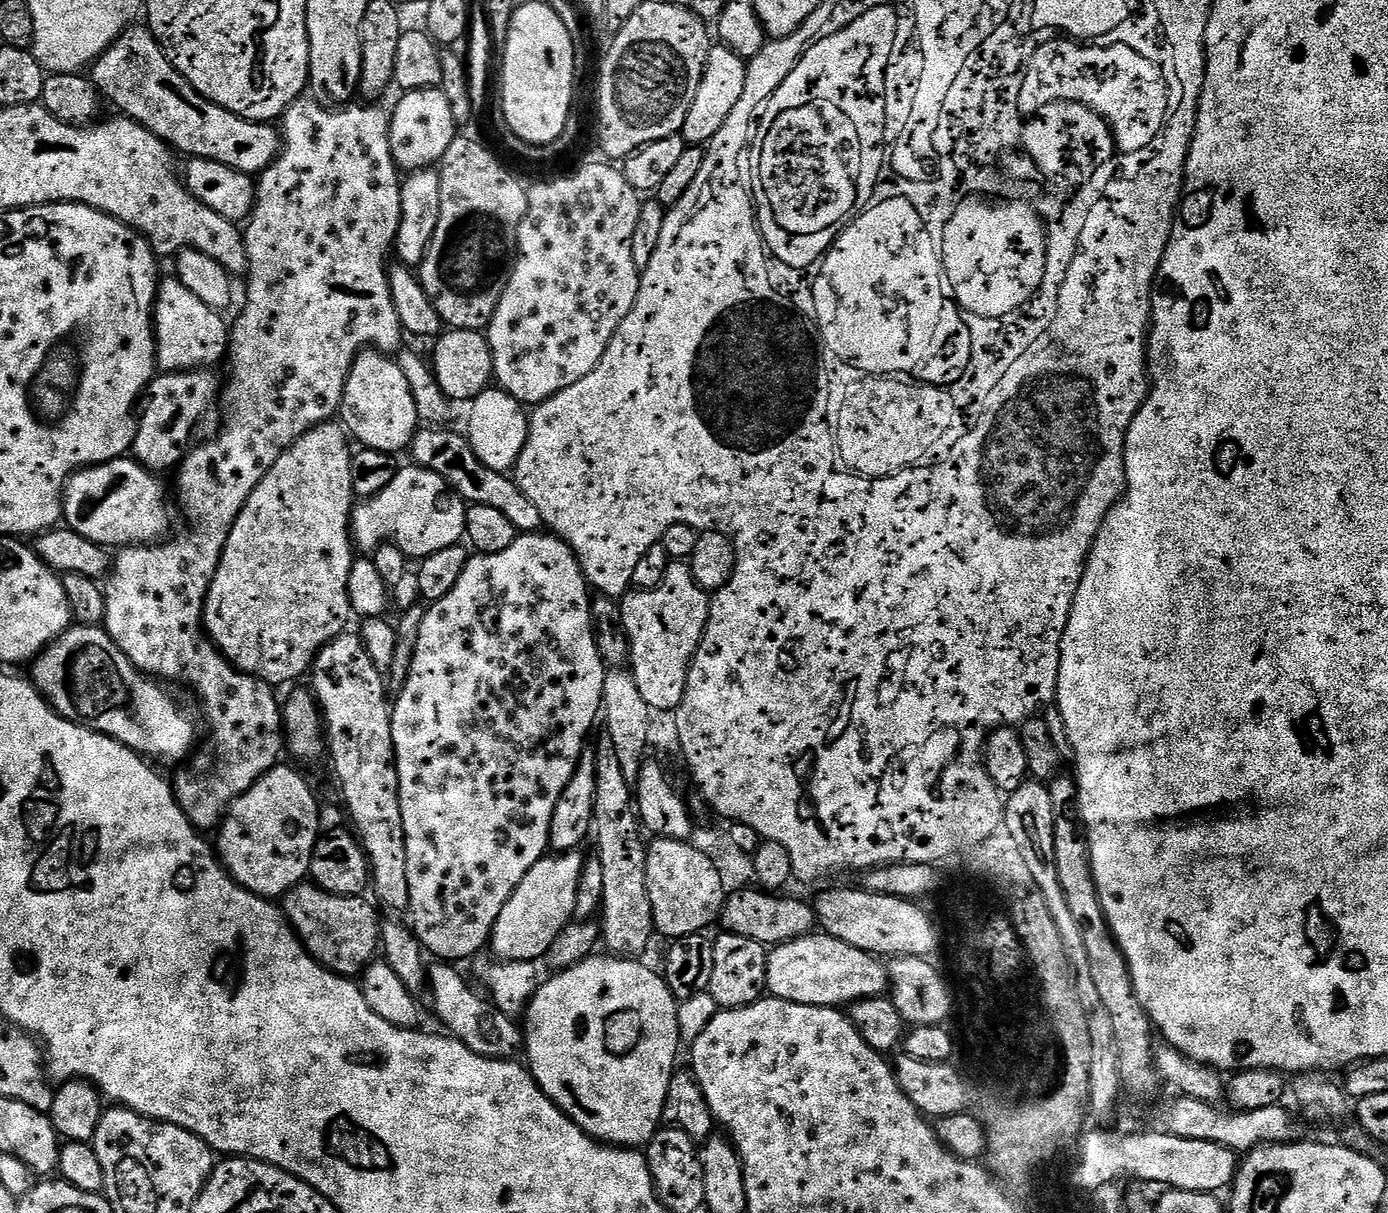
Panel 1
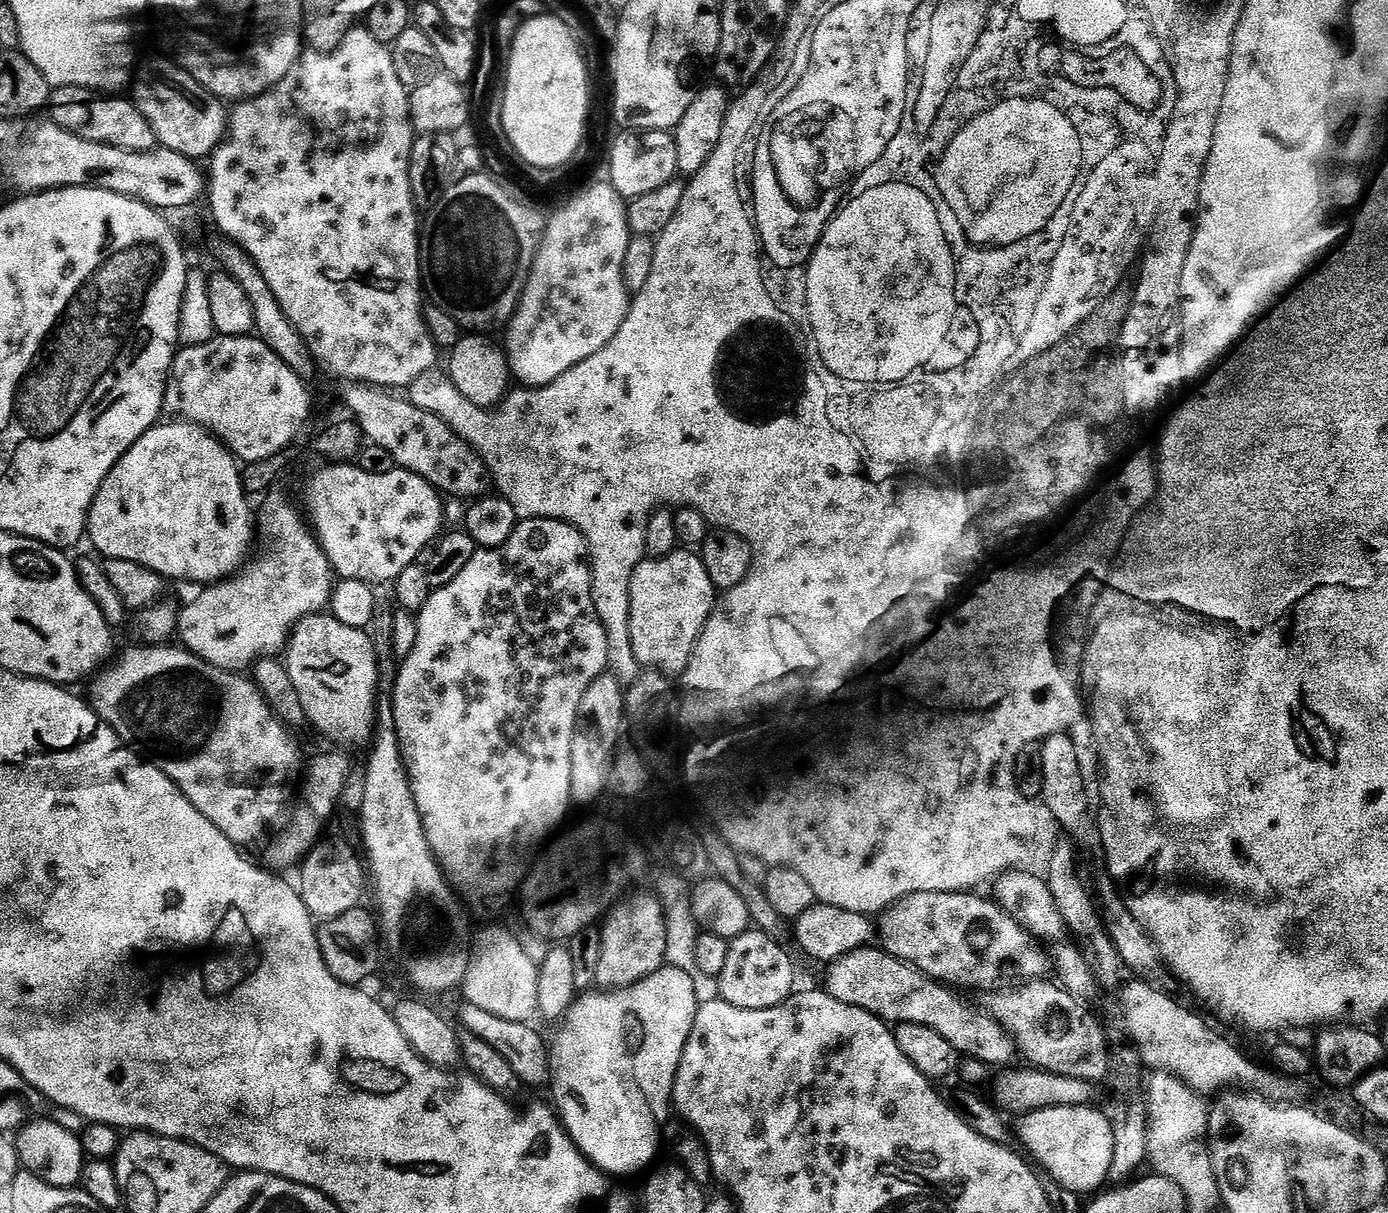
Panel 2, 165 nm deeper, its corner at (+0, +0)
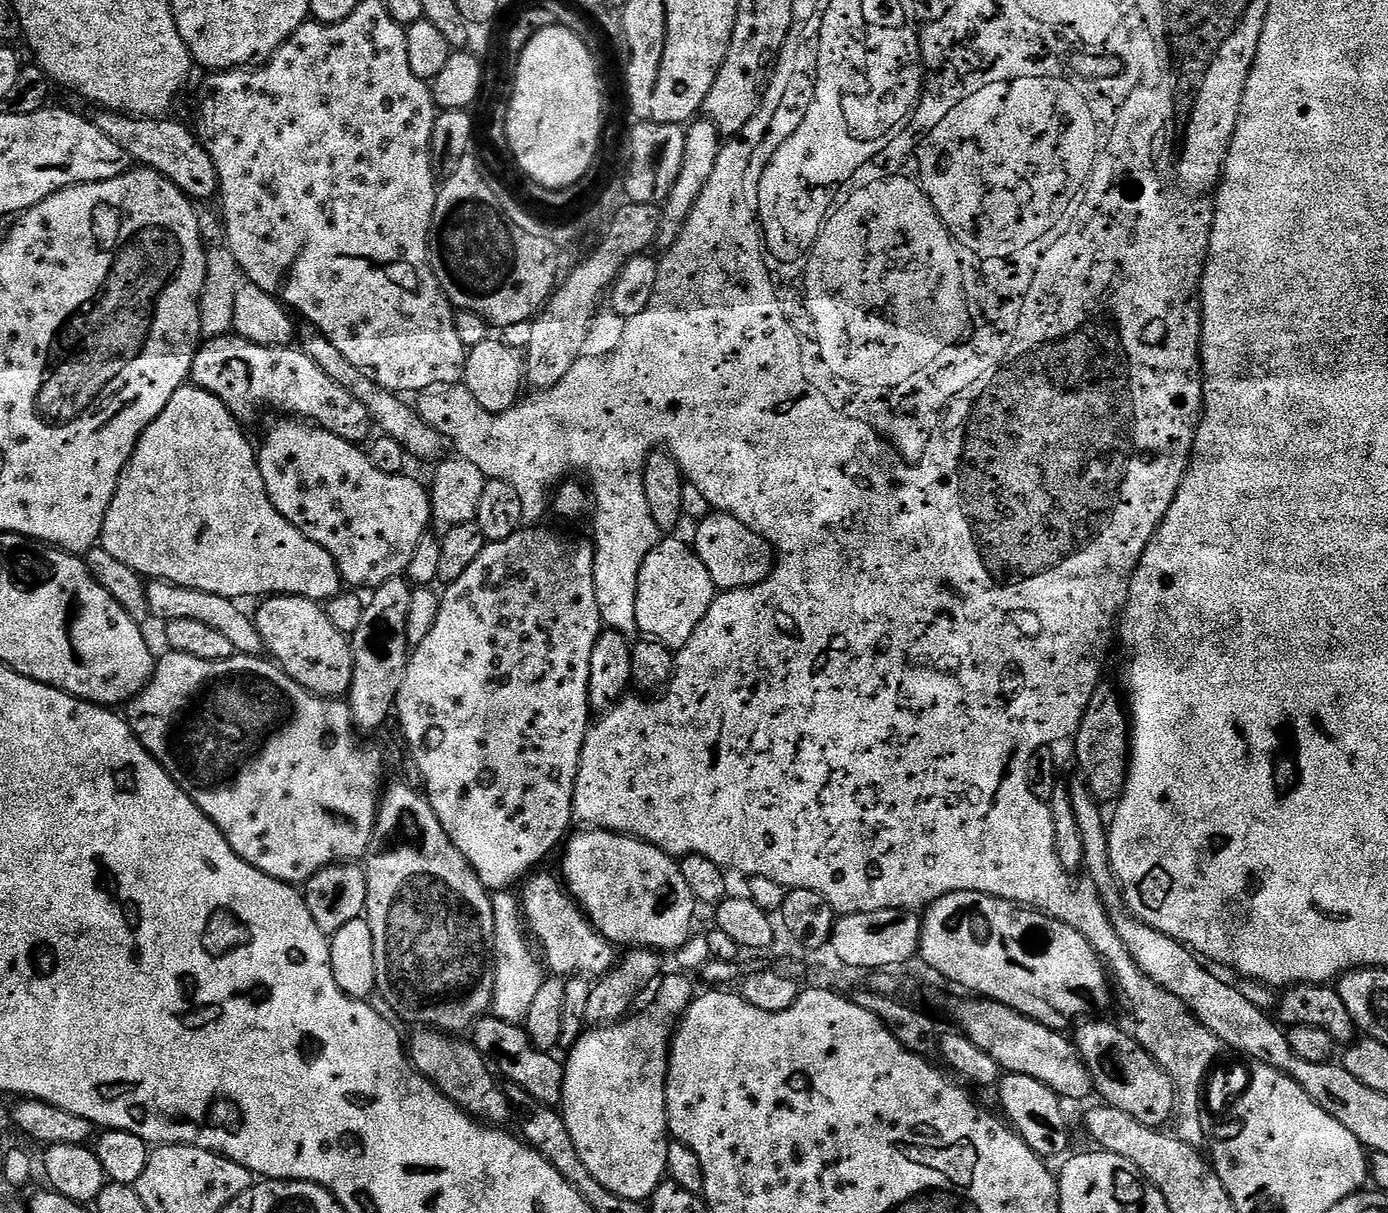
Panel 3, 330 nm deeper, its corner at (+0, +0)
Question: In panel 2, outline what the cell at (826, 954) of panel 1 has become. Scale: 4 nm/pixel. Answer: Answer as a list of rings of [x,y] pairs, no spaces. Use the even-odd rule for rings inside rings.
[[[869,946],[859,948],[850,954],[840,956],[827,965],[828,984],[826,990],[838,1002],[846,1002],[850,1006],[858,1006],[879,1020],[889,1025],[918,1022],[930,1026],[930,1030],[938,1030],[950,1046],[961,1057],[969,1056],[989,1066],[1008,1066],[1013,1063],[1012,1056],[1017,1055],[1011,1036],[987,1011],[971,1008],[963,1004],[955,996],[951,987],[939,980],[933,980],[925,972],[894,958],[885,952],[883,947]]]

